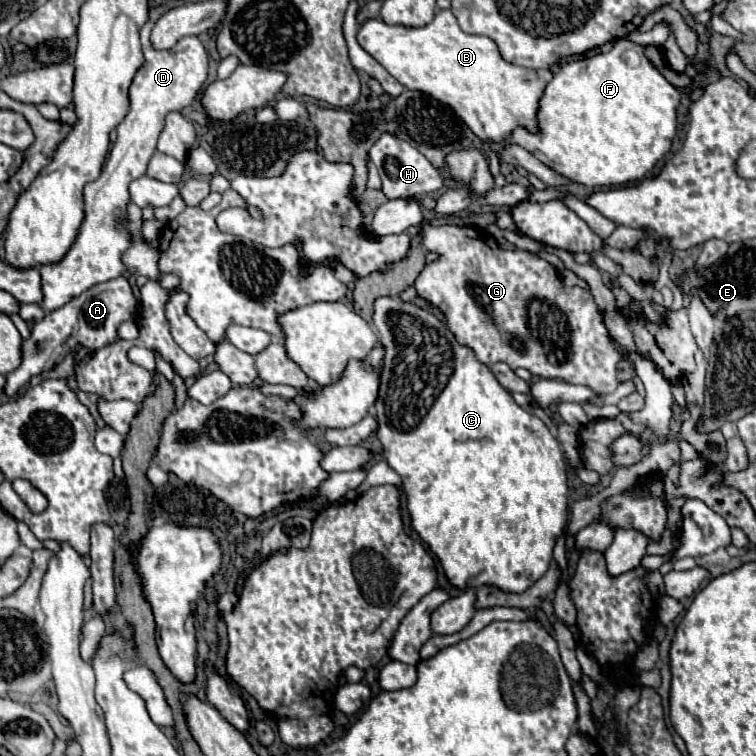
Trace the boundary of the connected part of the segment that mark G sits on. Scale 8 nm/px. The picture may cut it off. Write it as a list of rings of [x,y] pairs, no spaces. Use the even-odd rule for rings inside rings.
[[[424,225],[422,231],[424,249],[436,253],[438,259],[426,263],[416,277],[414,287],[418,297],[446,315],[450,331],[460,345],[470,345],[476,351],[476,357],[486,365],[502,361],[512,369],[524,367],[536,377],[562,379],[574,385],[590,385],[598,393],[614,393],[618,383],[616,365],[622,361],[622,353],[612,343],[590,289],[570,287],[568,291],[560,273],[546,259],[518,249],[500,249],[496,239],[486,235],[486,231],[458,225]],[[532,297],[546,299],[568,319],[568,357],[562,363],[548,361],[548,353],[554,349],[552,345],[530,339],[526,313]]]

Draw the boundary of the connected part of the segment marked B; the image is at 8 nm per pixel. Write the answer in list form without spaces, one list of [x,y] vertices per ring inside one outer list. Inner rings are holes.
[[[450,9],[438,11],[432,23],[428,23],[426,27],[418,27],[418,29],[386,25],[380,19],[370,19],[360,27],[358,43],[406,89],[422,91],[426,95],[432,95],[440,103],[448,105],[472,129],[472,133],[484,143],[504,143],[512,135],[512,131],[518,127],[524,127],[530,133],[540,131],[538,121],[536,121],[538,101],[544,95],[544,87],[554,75],[548,69],[526,69],[526,67],[518,67],[518,65],[502,61],[494,41],[482,35],[462,33]]]

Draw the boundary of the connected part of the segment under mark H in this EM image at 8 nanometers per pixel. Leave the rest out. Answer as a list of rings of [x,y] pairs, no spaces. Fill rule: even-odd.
[[[382,133],[380,139],[372,145],[370,157],[374,165],[378,167],[378,173],[382,177],[382,191],[388,199],[398,197],[422,197],[422,193],[432,193],[444,185],[444,177],[440,169],[434,169],[430,161],[412,145],[398,139],[392,133]]]

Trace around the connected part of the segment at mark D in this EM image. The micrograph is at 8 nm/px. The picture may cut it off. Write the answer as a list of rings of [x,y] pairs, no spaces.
[[[148,21],[140,31],[144,65],[138,69],[128,91],[130,111],[118,125],[118,139],[112,145],[114,149],[108,153],[100,177],[84,187],[86,219],[80,227],[80,233],[60,263],[40,267],[44,291],[40,305],[46,311],[54,311],[86,289],[126,273],[122,253],[132,247],[126,211],[130,203],[128,185],[146,173],[146,165],[156,151],[158,135],[164,129],[166,113],[188,107],[208,77],[208,53],[198,37],[182,37],[172,49],[156,51],[150,45],[150,29],[152,21]]]

